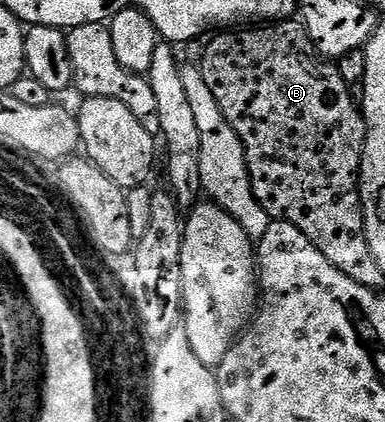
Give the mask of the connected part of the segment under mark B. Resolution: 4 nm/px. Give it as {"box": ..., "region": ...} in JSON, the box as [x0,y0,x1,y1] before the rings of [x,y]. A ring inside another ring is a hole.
{"box":[199,24,368,267],"region":[[[265,24],[260,28],[237,28],[210,37],[199,69],[223,116],[242,141],[255,200],[273,220],[290,222],[299,228],[333,266],[344,267],[345,260],[355,260],[368,251],[360,188],[365,119],[358,103],[357,106],[353,103],[353,94],[344,76],[333,67],[336,65],[297,50],[300,40],[277,28]]]}

